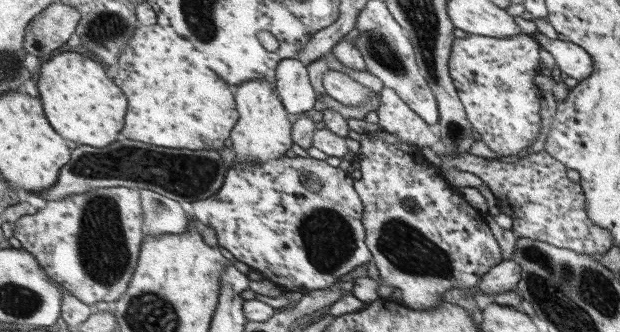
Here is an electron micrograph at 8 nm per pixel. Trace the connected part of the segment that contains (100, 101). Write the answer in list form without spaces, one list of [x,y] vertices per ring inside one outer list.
[[[71,50],[51,58],[41,71],[43,73],[38,73],[36,81],[42,101],[47,105],[47,115],[63,137],[101,148],[119,141],[119,135],[125,129],[129,99],[107,75],[105,65]]]

